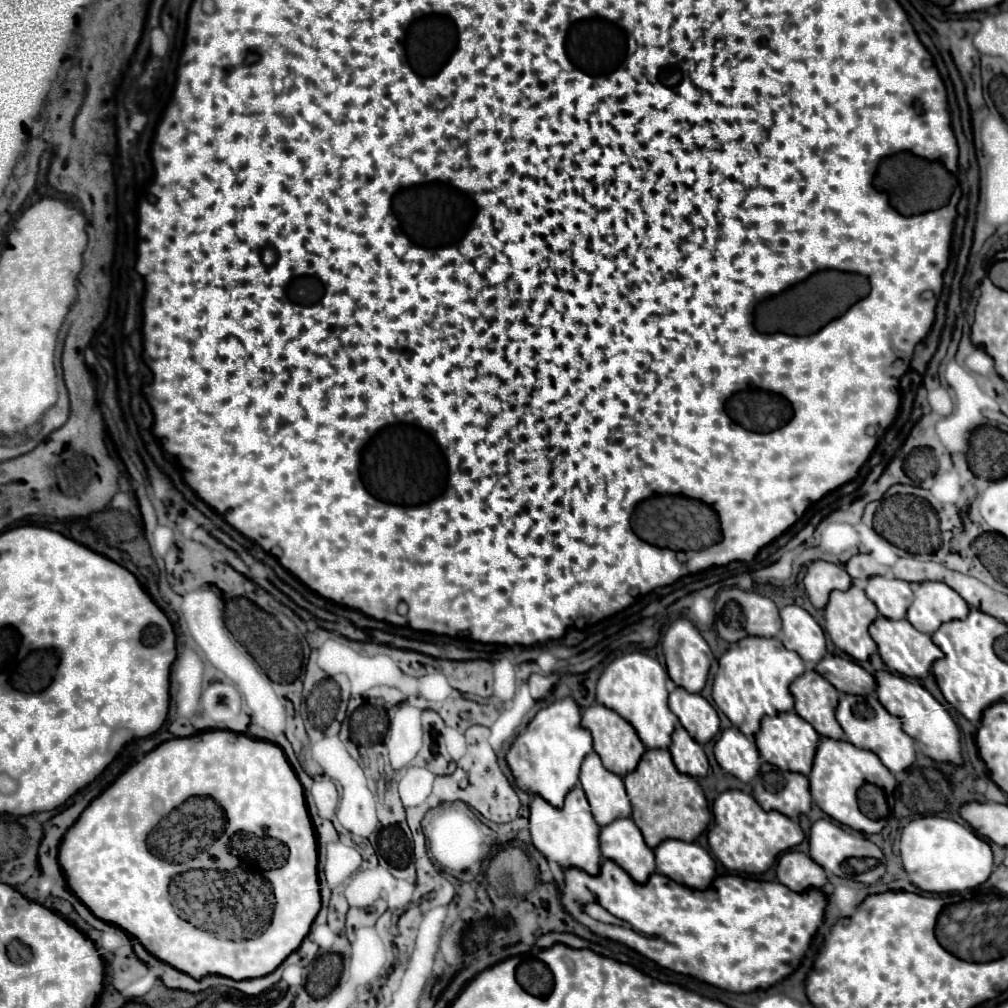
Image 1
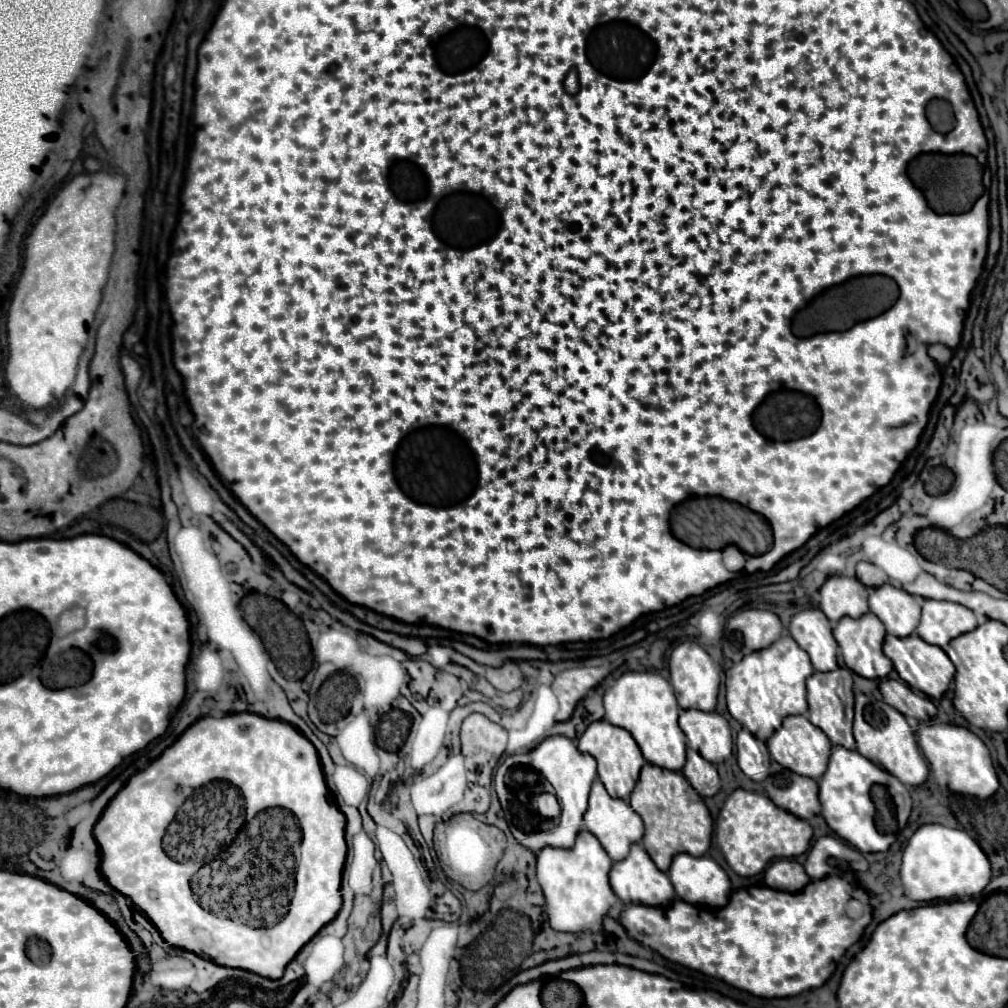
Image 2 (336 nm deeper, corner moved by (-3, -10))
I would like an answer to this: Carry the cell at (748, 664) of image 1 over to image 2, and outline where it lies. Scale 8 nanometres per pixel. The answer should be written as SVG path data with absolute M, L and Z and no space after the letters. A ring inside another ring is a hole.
M784 635L766 649L746 655L740 663L734 663L726 671L726 703L730 715L744 725L756 739L766 741L788 715L804 715L806 703L806 679L814 673L808 653L798 643Z

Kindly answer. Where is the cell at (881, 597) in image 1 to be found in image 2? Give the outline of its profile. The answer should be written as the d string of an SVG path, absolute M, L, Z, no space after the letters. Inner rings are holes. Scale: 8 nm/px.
M890 583L872 589L868 605L870 611L884 623L886 633L896 637L908 637L920 621L920 599Z

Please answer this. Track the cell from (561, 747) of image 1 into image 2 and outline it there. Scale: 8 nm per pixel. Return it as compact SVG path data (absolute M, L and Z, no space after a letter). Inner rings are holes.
M552 735L552 737L546 737L536 749L532 749L532 751L528 751L528 753L524 753L524 755L510 755L510 757L506 757L504 759L504 763L498 767L498 771L496 771L496 789L498 789L498 795L504 799L506 795L508 795L508 785L506 785L506 779L510 777L510 773L522 773L522 767L526 767L526 769L532 769L532 771L536 771L536 773L540 773L540 775L544 775L544 779L554 787L554 795L558 797L558 801L560 801L560 807L562 807L562 813L560 813L560 823L558 823L558 827L556 829L552 829L552 831L538 831L538 833L524 833L524 831L520 831L520 829L516 829L514 825L512 825L512 829L514 829L514 833L516 833L516 839L524 845L524 847L528 847L530 851L540 851L542 847L546 847L546 845L550 845L550 847L572 847L574 845L574 839L576 839L576 835L578 835L578 831L580 831L580 827L582 827L582 815L584 815L584 811L586 811L586 807L588 807L588 793L590 793L590 785L592 785L592 781L596 779L596 759L592 757L592 755L588 755L588 753L582 753L582 751L578 751L578 747L576 747L576 741L572 741L572 739L568 739L568 737L564 737L564 735Z

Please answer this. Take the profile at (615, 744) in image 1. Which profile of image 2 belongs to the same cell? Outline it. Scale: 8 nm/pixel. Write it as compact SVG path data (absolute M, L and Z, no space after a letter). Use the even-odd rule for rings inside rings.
M596 721L596 723L590 723L588 729L584 731L584 735L578 739L578 749L582 753L590 753L598 761L598 777L604 783L606 791L612 797L628 799L628 795L632 793L632 787L636 785L636 779L640 775L640 767L644 765L644 757L638 749L638 743L634 741L634 737L626 729L614 727L608 721Z

